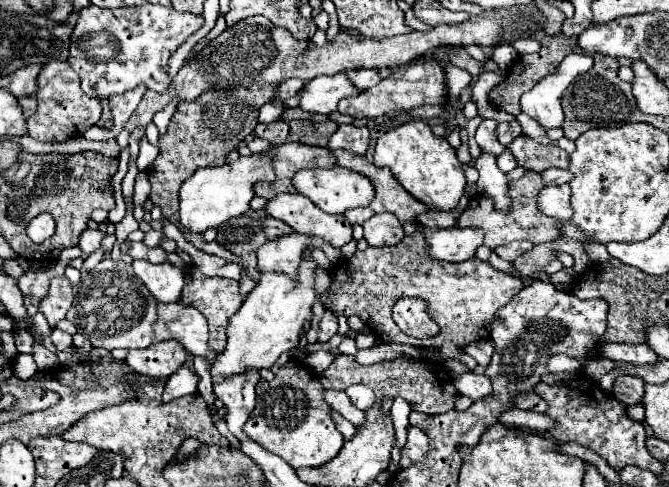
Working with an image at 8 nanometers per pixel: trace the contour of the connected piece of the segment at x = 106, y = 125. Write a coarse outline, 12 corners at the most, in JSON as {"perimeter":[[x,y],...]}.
{"perimeter":[[101,97],[103,115],[97,121],[97,127],[111,129],[113,117],[109,111],[109,99]]}

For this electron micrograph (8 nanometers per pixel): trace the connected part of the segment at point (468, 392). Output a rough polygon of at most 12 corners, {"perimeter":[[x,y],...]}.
{"perimeter":[[471,371],[453,377],[459,395],[473,401],[491,395],[485,375]]}

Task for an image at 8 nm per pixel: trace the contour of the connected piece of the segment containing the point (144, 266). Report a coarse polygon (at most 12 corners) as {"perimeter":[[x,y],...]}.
{"perimeter":[[133,261],[161,303],[179,301],[183,271],[169,261]]}

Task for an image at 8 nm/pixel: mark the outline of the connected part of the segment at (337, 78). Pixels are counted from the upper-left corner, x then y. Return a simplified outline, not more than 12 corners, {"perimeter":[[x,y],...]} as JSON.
{"perimeter":[[345,73],[319,75],[299,107],[331,115],[343,97],[357,95]]}

